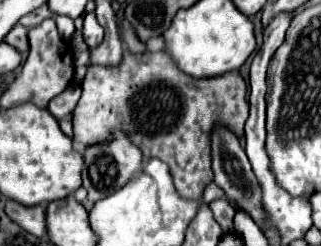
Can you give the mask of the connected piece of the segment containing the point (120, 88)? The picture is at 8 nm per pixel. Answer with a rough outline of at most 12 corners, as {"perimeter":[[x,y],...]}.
{"perimeter":[[165,51],[89,65],[73,141],[169,165],[177,193],[213,183],[211,133],[239,139],[239,71],[193,79]]}

